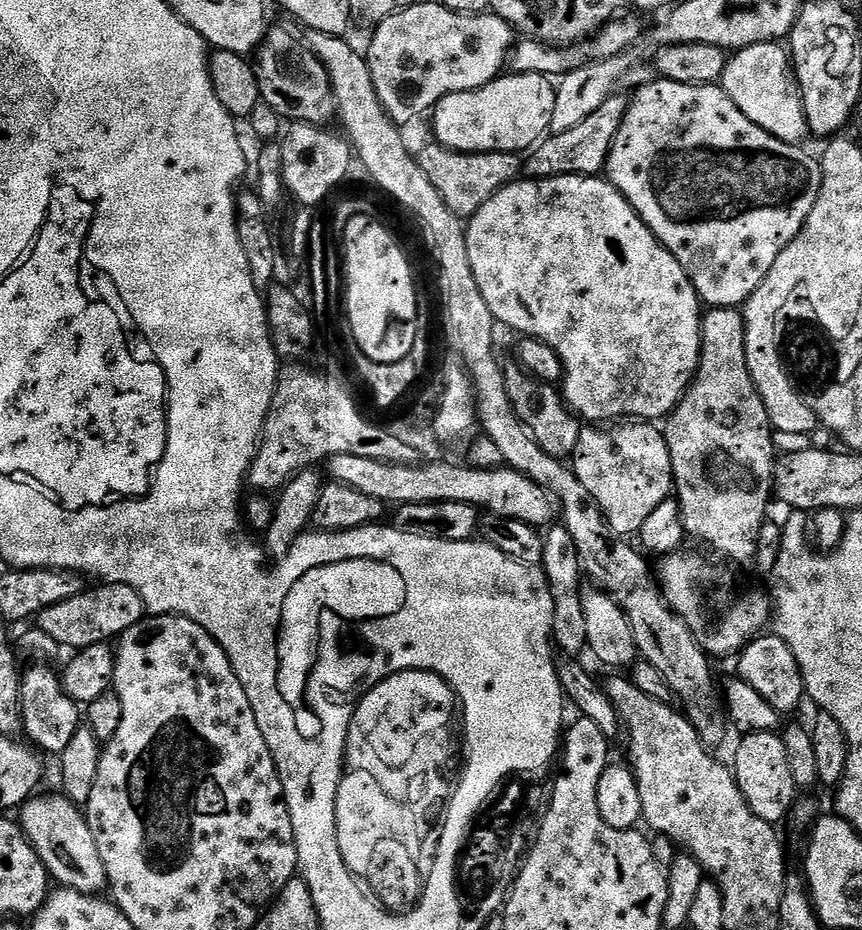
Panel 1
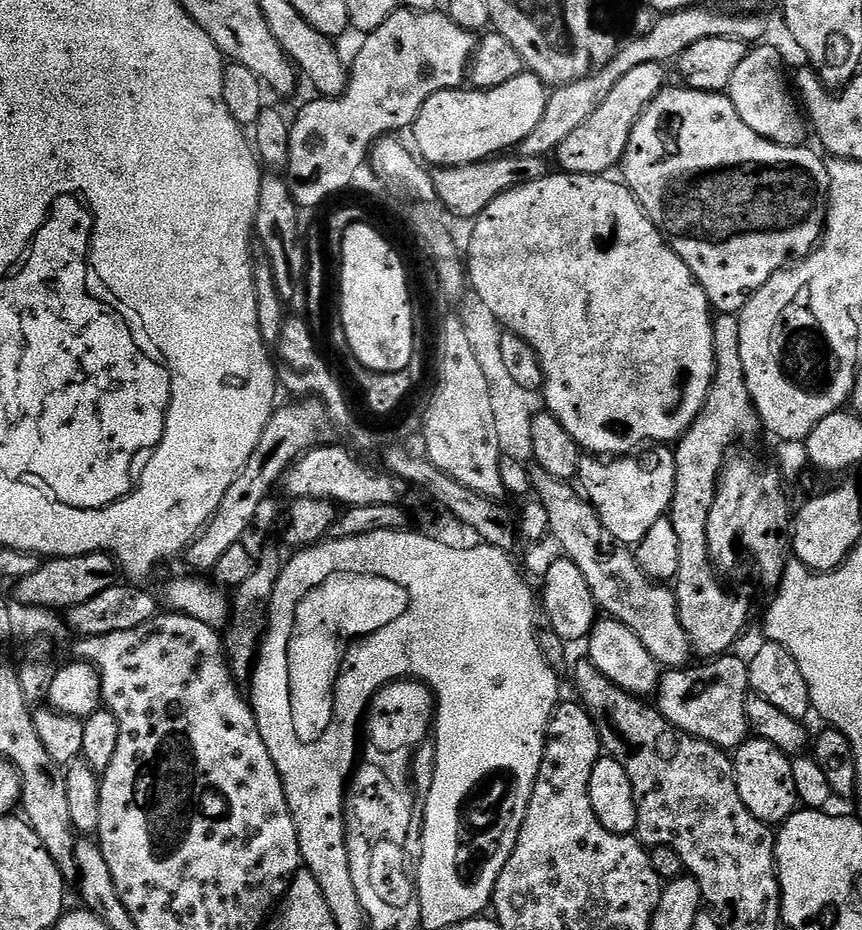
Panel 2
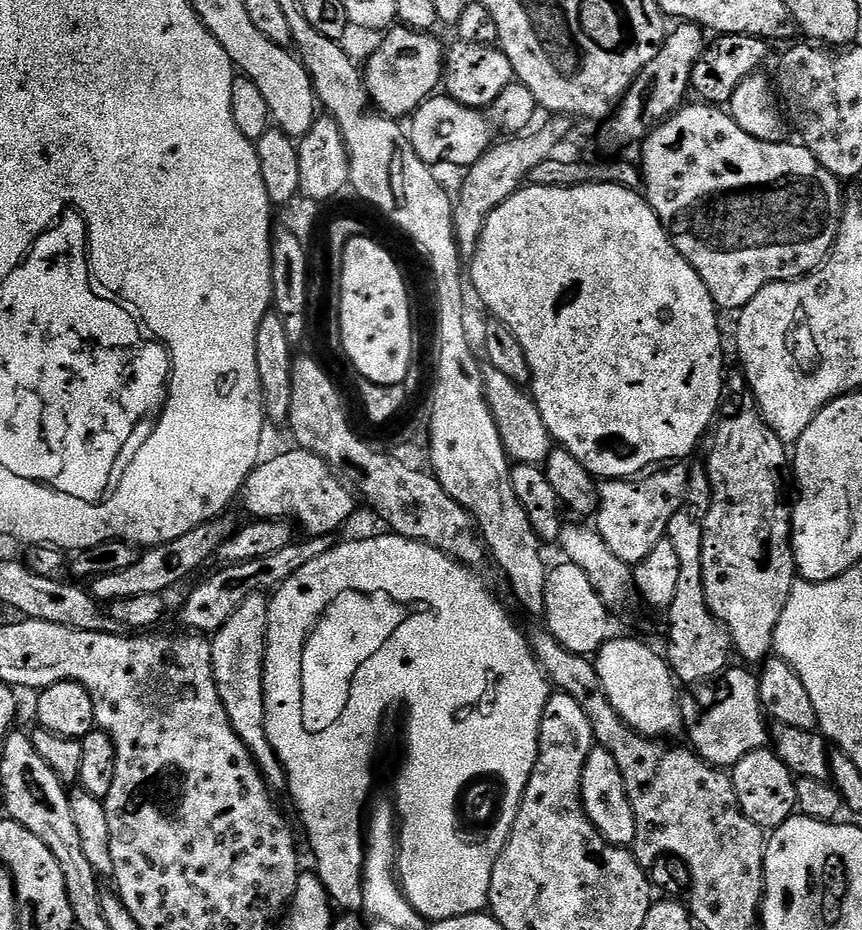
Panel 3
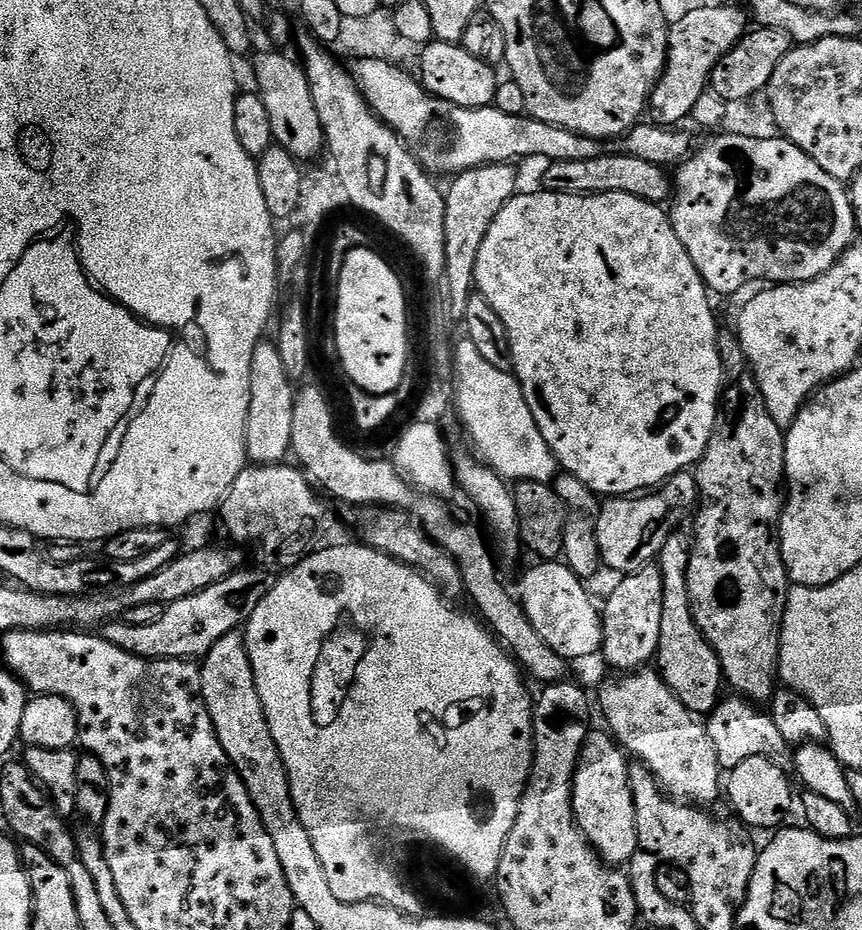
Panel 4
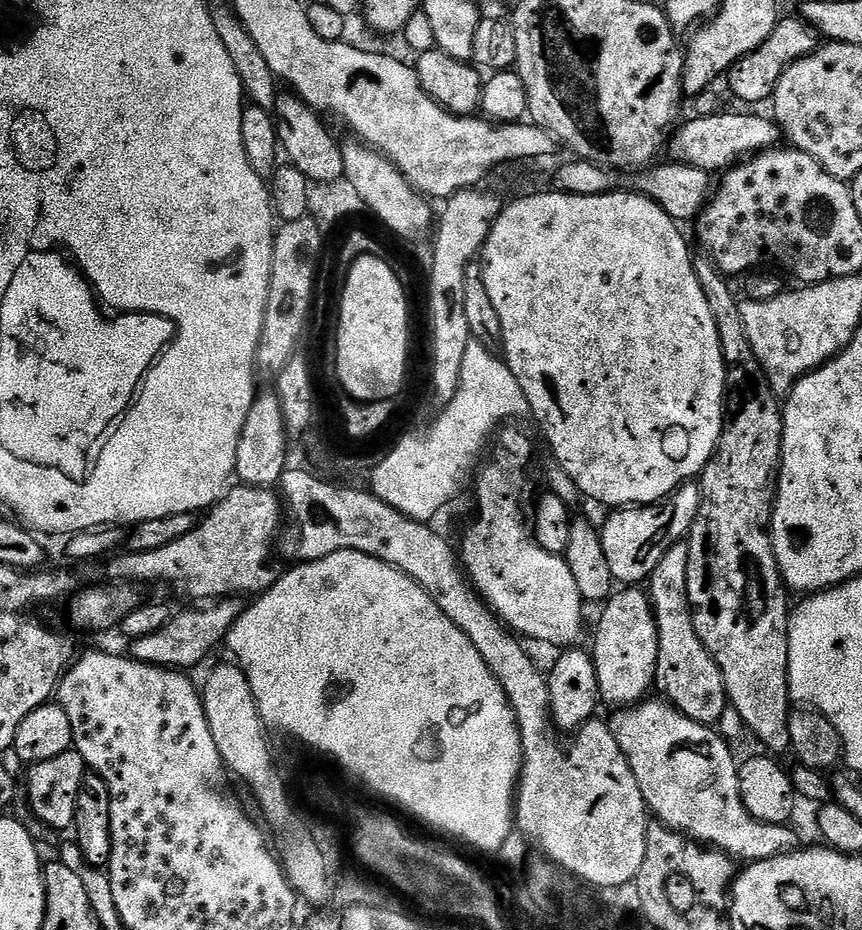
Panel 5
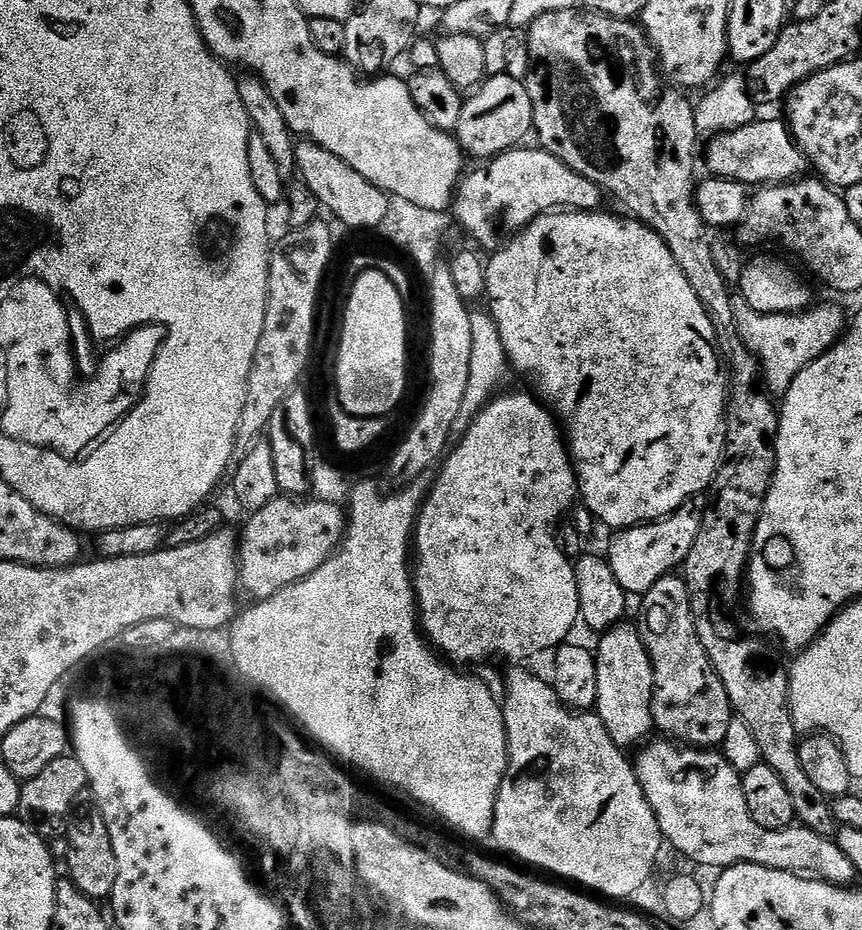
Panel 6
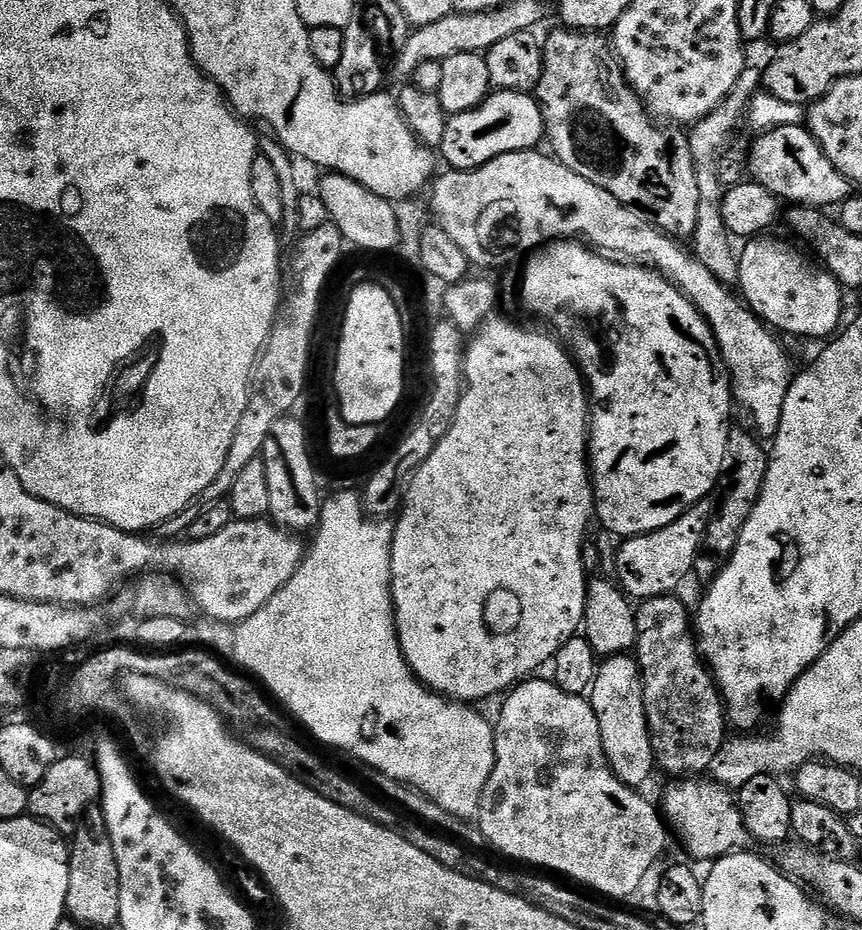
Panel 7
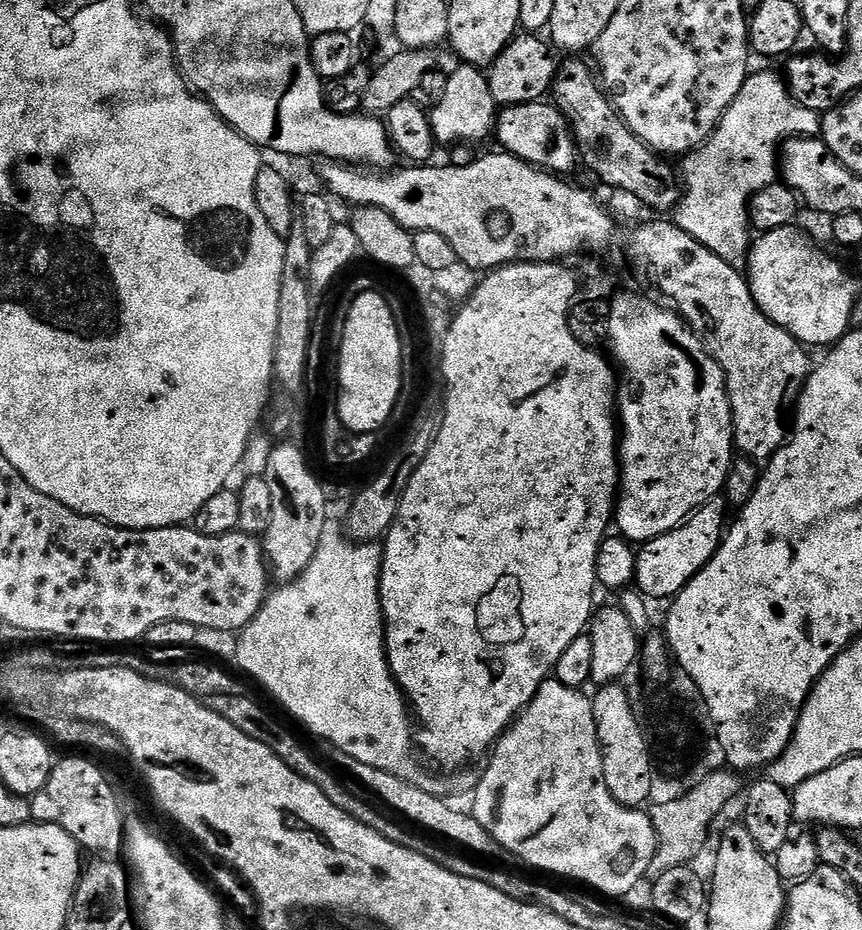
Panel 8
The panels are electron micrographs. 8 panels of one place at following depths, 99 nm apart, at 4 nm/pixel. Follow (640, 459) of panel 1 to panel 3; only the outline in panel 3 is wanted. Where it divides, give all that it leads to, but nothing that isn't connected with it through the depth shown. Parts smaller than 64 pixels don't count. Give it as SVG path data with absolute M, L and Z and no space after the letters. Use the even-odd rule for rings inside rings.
M672 462L667 466L657 467L655 471L653 471L651 474L648 474L653 474L653 476L645 475L643 478L629 478L627 480L605 480L599 485L599 487L597 487L596 499L598 501L598 507L596 509L596 514L594 517L594 527L596 531L600 533L600 537L602 537L602 539L606 542L606 546L608 547L608 549L610 549L610 551L613 552L614 555L616 555L616 557L618 557L622 563L629 566L634 566L638 562L642 562L642 558L646 558L646 554L650 554L650 550L654 550L656 541L665 539L670 518L674 518L674 514L676 513L676 511L678 511L679 508L682 507L682 505L684 504L684 495L688 492L688 478L690 472L689 469L684 469L684 466L685 465L683 463Z

